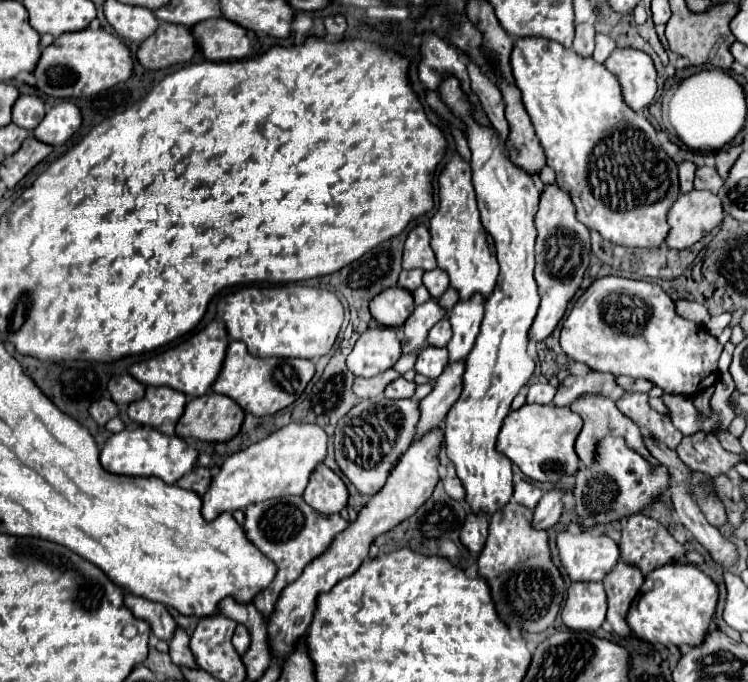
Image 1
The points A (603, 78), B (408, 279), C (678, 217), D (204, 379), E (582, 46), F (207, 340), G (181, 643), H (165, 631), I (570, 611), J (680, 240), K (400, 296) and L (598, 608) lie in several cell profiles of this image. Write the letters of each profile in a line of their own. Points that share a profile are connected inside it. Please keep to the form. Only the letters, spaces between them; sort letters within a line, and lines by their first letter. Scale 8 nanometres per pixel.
A
B
C J
D F
E
G
H
I L
K

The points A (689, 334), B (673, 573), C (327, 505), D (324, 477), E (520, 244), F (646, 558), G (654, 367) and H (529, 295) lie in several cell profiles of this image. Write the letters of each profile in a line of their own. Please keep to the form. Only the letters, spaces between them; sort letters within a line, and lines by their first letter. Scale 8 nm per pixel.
A G
B
C D
E H
F

